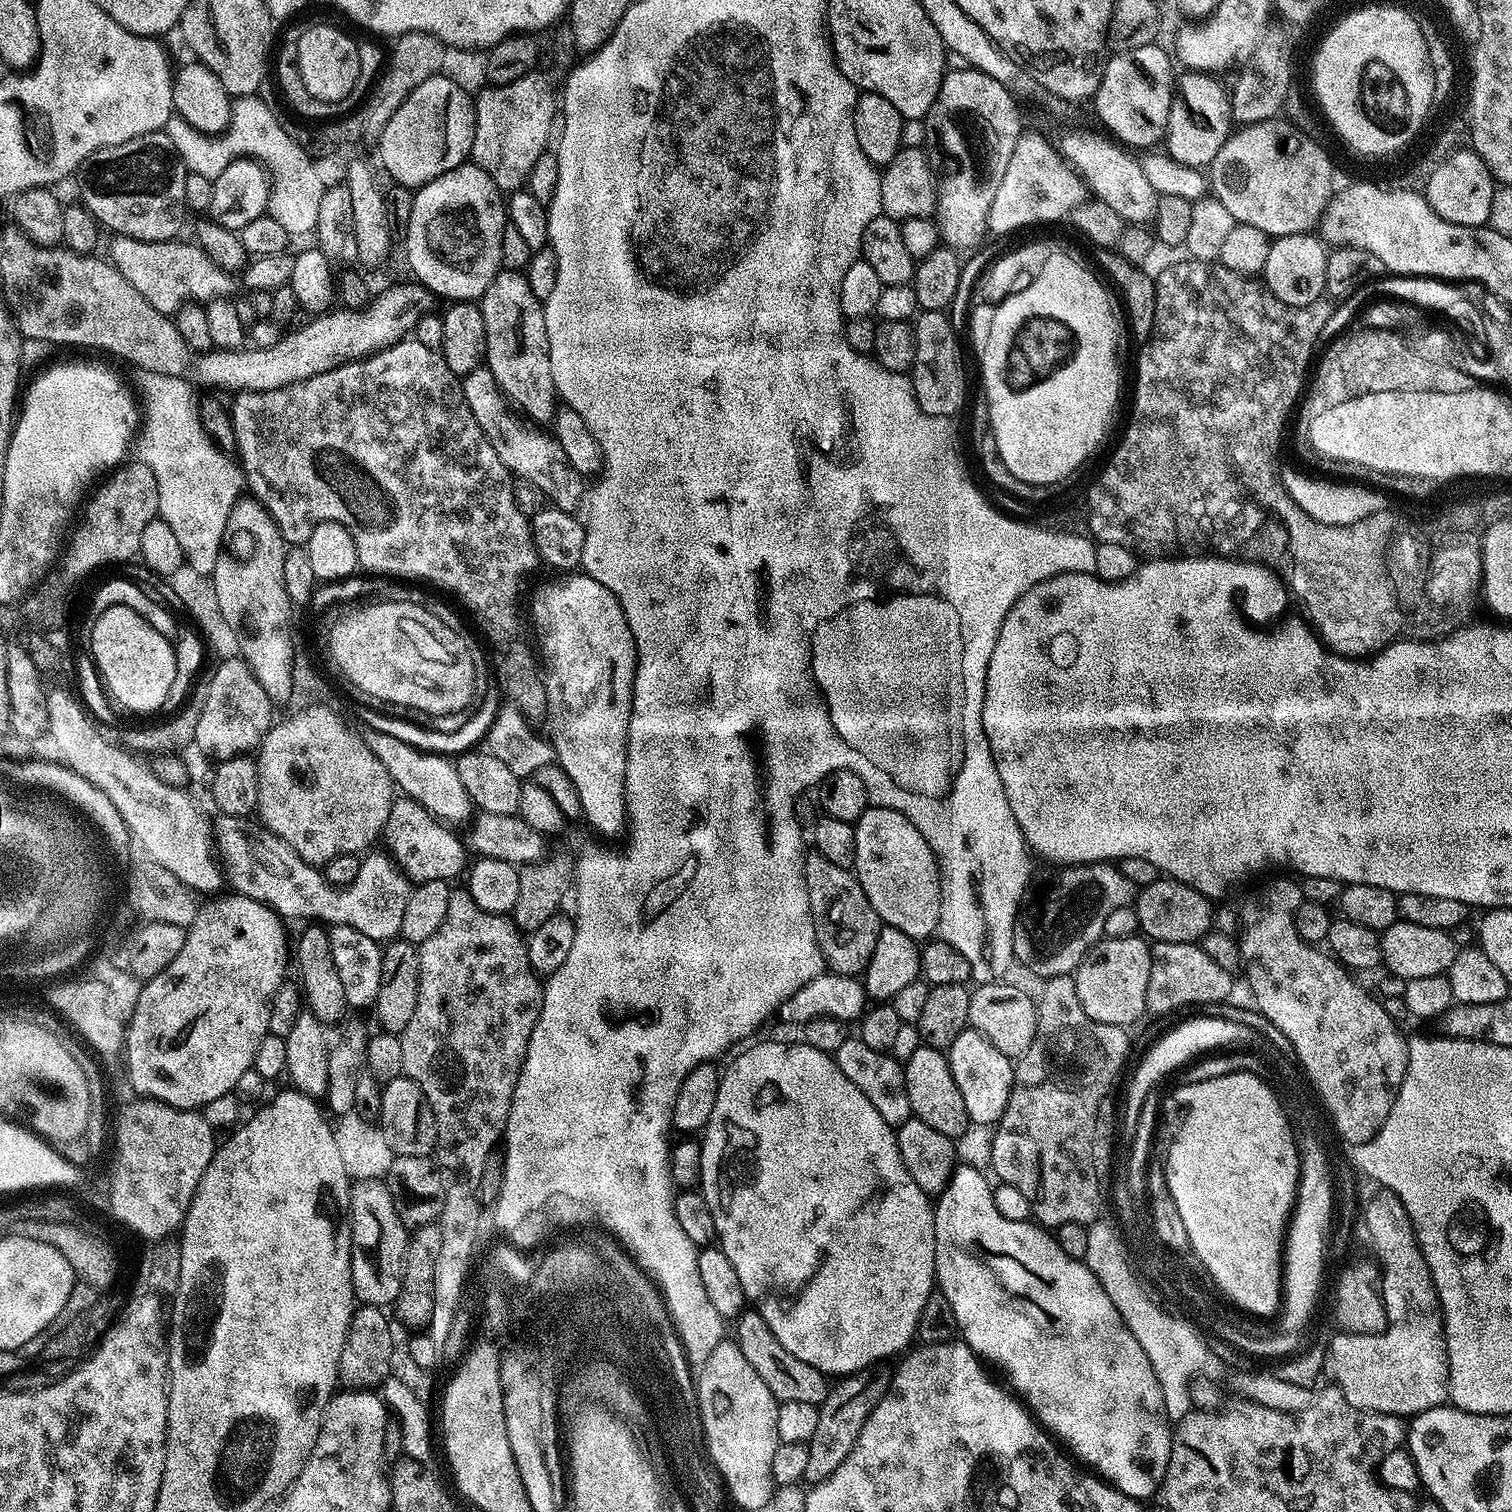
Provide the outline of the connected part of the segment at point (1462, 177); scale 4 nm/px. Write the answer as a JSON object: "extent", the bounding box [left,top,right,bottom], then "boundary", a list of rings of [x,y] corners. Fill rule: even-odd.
{"extent":[1422,150,1497,228],"boundary":[[[1457,150],[1437,166],[1434,174],[1430,174],[1430,182],[1424,187],[1422,195],[1428,199],[1428,205],[1432,207],[1434,214],[1438,214],[1438,218],[1446,218],[1446,222],[1454,222],[1458,226],[1483,228],[1487,225],[1490,202],[1494,202],[1497,187],[1486,162],[1482,162],[1478,153]]]}

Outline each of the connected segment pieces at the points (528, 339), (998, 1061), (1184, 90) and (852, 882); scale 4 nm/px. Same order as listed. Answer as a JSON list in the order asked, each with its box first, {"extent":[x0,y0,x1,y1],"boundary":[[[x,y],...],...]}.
[{"extent":[478,271,558,425],"boundary":[[[523,271],[497,272],[478,303],[482,322],[486,322],[484,358],[490,374],[494,374],[494,382],[531,423],[551,425],[556,417],[558,397],[550,374],[546,318],[543,303],[534,298],[527,275]]]},{"extent":[946,1026,1013,1126],"boundary":[[[971,1026],[960,1032],[953,1040],[953,1044],[946,1049],[950,1074],[954,1074],[954,1082],[962,1094],[962,1103],[966,1106],[966,1114],[972,1124],[986,1124],[995,1126],[1000,1123],[1002,1114],[1010,1102],[1010,1090],[1012,1089],[1013,1061],[998,1046],[994,1046],[985,1036],[978,1034]]]},{"extent":[1163,71,1234,170],"boundary":[[[1181,71],[1174,84],[1168,127],[1164,129],[1163,147],[1174,162],[1201,170],[1207,169],[1229,138],[1234,121],[1230,92],[1219,84],[1215,75],[1207,72]]]},{"extent":[803,848,882,976],"boundary":[[[815,848],[805,853],[803,872],[815,924],[816,944],[827,969],[838,976],[861,975],[869,964],[882,927],[877,911],[870,905],[855,875],[849,869],[827,861]]]}]

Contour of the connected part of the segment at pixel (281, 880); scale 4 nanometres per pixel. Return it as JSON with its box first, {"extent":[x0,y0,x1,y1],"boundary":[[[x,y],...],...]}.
{"extent":[214,815,414,942],"boundary":[[[221,815],[219,819],[220,821],[216,820],[214,824],[215,843],[218,845],[219,855],[224,860],[228,859],[232,884],[236,887],[233,889],[239,895],[262,902],[284,918],[297,916],[298,919],[304,920],[303,922],[354,926],[362,934],[366,934],[366,938],[381,942],[391,942],[400,936],[414,884],[387,851],[369,851],[361,859],[358,878],[354,882],[337,887],[328,881],[327,875],[317,865],[308,864],[296,852],[294,846],[290,846],[274,833],[261,831],[260,856],[256,856],[256,848],[244,829],[245,821],[226,815]]]}

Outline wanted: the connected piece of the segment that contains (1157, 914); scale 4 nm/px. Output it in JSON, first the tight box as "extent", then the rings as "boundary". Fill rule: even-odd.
{"extent":[1134,878,1214,944],"boundary":[[[1161,878],[1139,889],[1134,907],[1138,914],[1140,932],[1152,942],[1194,944],[1203,941],[1206,933],[1214,928],[1213,901],[1181,880]]]}

